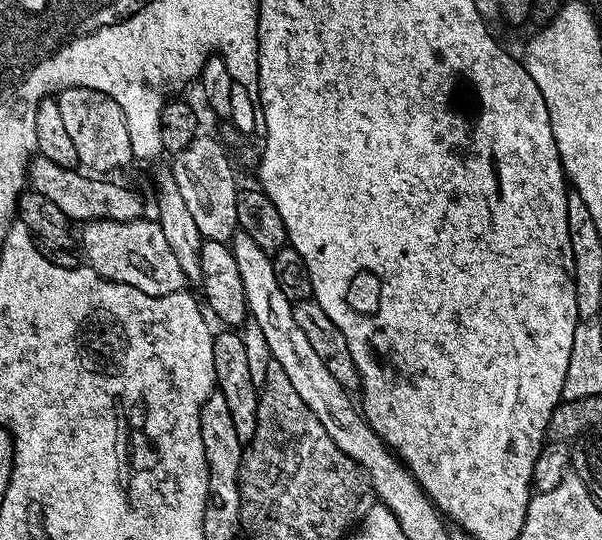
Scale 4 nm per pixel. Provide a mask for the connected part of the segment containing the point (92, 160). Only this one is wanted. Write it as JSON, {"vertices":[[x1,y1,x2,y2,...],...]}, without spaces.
{"vertices":[[69,87,57,94,61,119,77,150,79,165,95,175,111,175,114,169,123,169,136,156,131,129,125,123,121,107,100,89]]}

